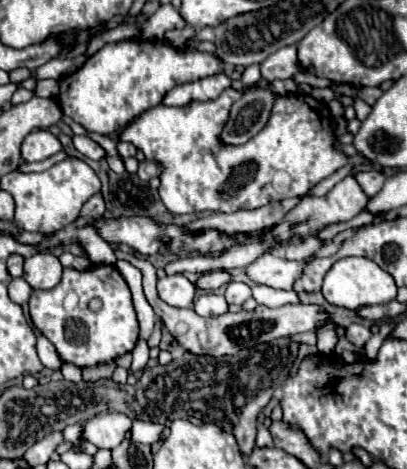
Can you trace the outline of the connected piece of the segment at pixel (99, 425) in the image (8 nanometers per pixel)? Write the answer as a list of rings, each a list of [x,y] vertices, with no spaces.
[[[99,414],[97,418],[87,420],[83,438],[85,438],[87,442],[95,444],[97,448],[113,450],[115,446],[121,444],[125,432],[127,432],[127,430],[109,430],[109,414]]]

